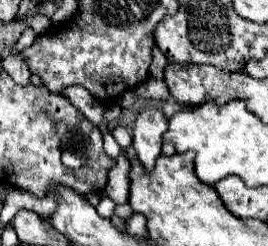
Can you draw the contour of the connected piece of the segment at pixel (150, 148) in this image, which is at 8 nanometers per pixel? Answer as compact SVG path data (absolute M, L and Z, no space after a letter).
M155 108L141 110L139 118L133 124L131 136L137 158L143 162L145 170L151 170L155 166L155 160L161 154L165 132L167 132L167 118L163 116L161 110Z

